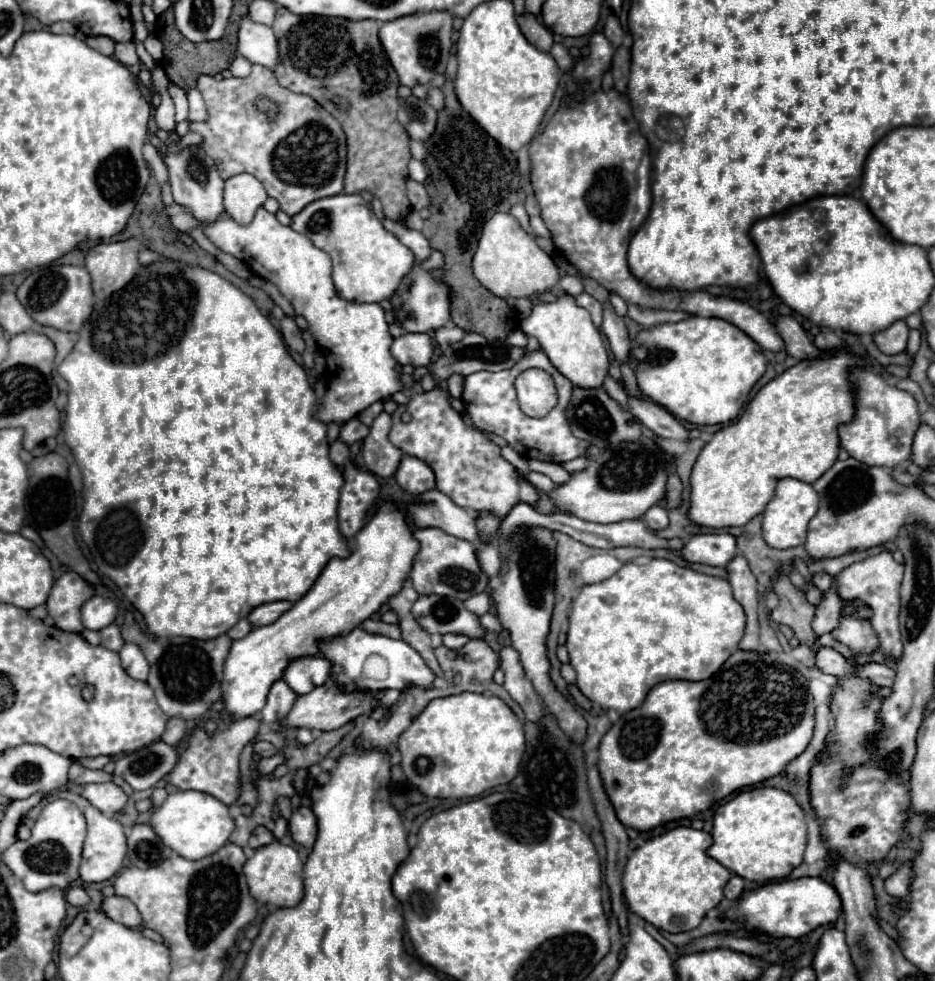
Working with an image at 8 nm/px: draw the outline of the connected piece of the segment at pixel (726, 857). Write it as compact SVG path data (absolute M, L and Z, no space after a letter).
M774 787L742 791L716 809L712 839L714 843L706 851L712 859L738 877L764 885L788 877L792 869L802 865L808 841L806 815L792 795Z

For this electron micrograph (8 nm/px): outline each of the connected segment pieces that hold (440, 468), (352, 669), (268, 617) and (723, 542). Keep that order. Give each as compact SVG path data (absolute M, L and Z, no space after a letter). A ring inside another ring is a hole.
M438 387L424 393L412 393L408 405L400 405L392 413L392 423L390 443L402 449L402 453L422 459L436 475L436 489L460 507L476 513L494 511L494 515L506 517L516 503L538 503L538 489L528 483L526 477L518 475L516 467L502 457L496 443L492 443L484 433L476 433L476 429L466 423L462 413L452 407L450 395L444 389ZM402 411L412 415L406 425L400 421Z
M354 629L346 637L336 637L330 643L322 643L320 651L326 659L332 661L332 679L346 687L348 691L354 689L370 689L370 691L384 691L384 689L430 689L434 683L432 669L424 663L424 659L414 651L406 641L402 639L390 639L384 635L372 635L364 629ZM370 657L376 659L376 663L370 663Z
M274 601L274 603L266 603L260 605L256 609L252 609L252 613L248 615L248 621L254 627L262 627L262 625L270 625L274 623L282 613L286 613L292 607L290 601Z
M724 533L724 535L694 535L682 547L680 553L690 563L722 567L722 563L728 563L736 555L736 539L728 533Z

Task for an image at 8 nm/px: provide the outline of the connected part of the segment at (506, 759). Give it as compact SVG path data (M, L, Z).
M460 693L430 701L424 707L424 711L412 721L412 725L400 735L398 741L398 751L402 755L400 765L406 779L424 797L438 797L438 799L478 797L496 785L510 783L518 773L524 749L526 745L524 745L522 721L512 713L512 709L502 699L478 693Z

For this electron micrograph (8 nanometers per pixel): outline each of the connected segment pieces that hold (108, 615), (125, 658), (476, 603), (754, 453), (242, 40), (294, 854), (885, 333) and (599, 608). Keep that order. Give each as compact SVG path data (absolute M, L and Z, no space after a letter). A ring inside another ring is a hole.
M92 597L88 599L80 613L82 613L82 625L92 631L100 631L106 625L110 625L116 619L116 603L108 597Z
M124 643L124 647L118 651L120 659L122 659L122 667L124 671L138 681L146 681L148 675L148 663L146 657L142 655L140 647L136 643Z
M482 593L482 595L472 595L470 599L464 601L466 609L472 611L474 615L482 615L482 613L488 613L490 611L490 597L488 593Z
M824 351L822 359L798 361L794 367L766 383L748 403L746 411L734 423L722 427L700 451L690 477L692 493L688 517L698 525L714 529L742 527L764 511L774 497L778 479L792 477L804 483L814 483L814 479L822 477L838 459L838 427L854 419L854 395L850 395L846 367L856 365L862 365L862 357L856 357L850 351Z
M244 17L238 31L238 53L250 63L274 69L278 63L278 41L274 37L274 31Z
M270 843L266 847L260 847L254 851L254 855L244 865L244 875L248 879L250 895L260 901L274 907L296 907L302 901L304 895L304 881L302 881L302 859L298 857L298 851L284 843Z
M904 321L892 323L888 329L882 329L874 335L874 343L884 355L896 355L906 349L908 341L908 325Z
M650 559L646 563L630 561L610 579L584 585L572 601L568 623L566 647L570 665L578 675L578 689L602 709L626 713L640 707L648 691L662 681L702 681L714 675L714 671L718 671L718 667L722 667L738 649L746 615L742 605L732 597L726 579L696 573L690 567L680 567L668 559Z

